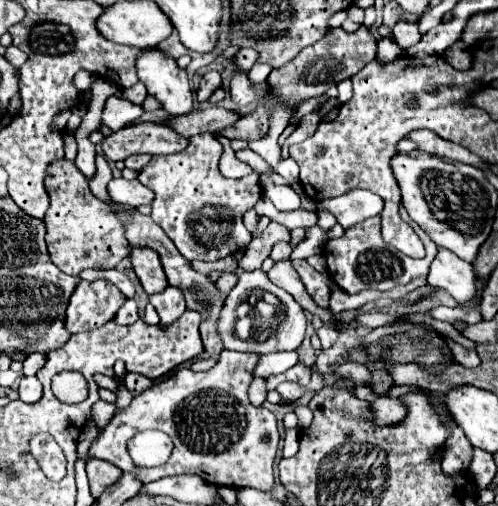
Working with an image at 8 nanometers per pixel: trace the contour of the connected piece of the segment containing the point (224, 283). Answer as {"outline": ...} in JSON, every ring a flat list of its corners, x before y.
{"outline":[[233,272,223,273,216,281,216,287,219,291,230,291,237,283,237,276]]}

